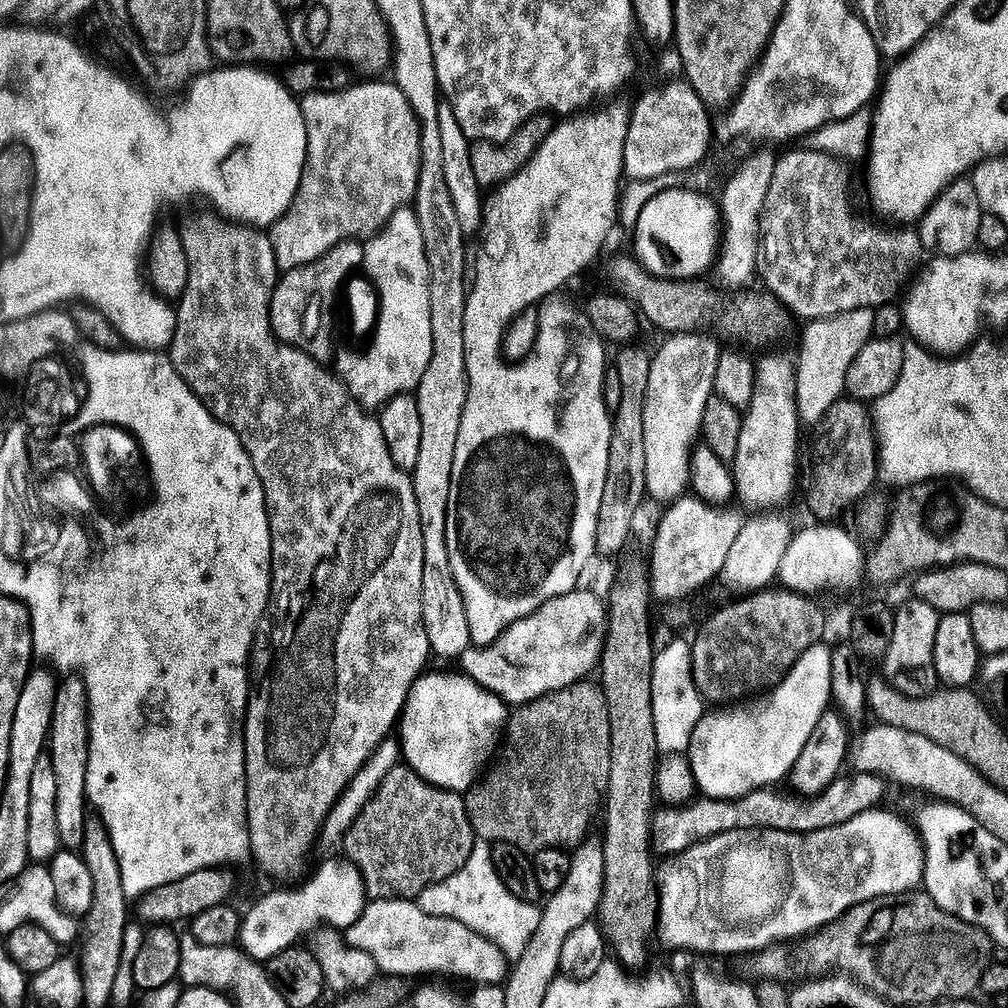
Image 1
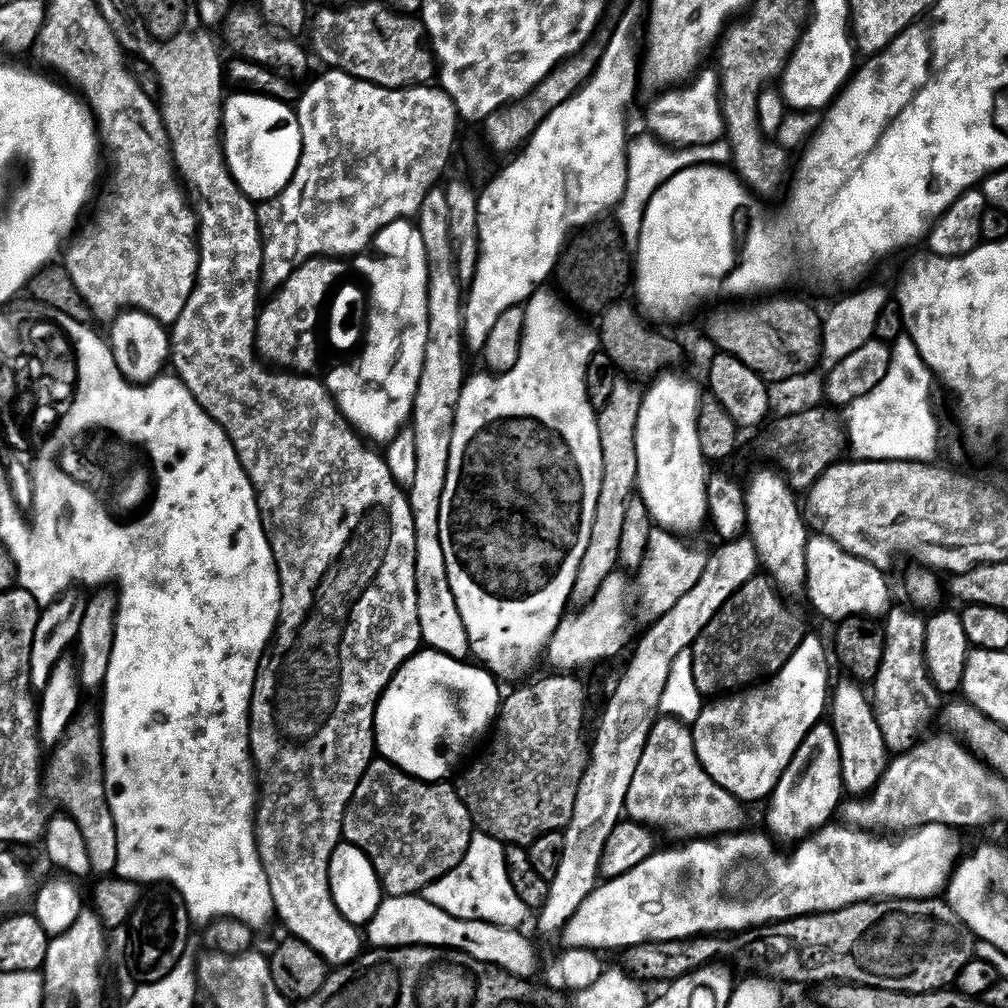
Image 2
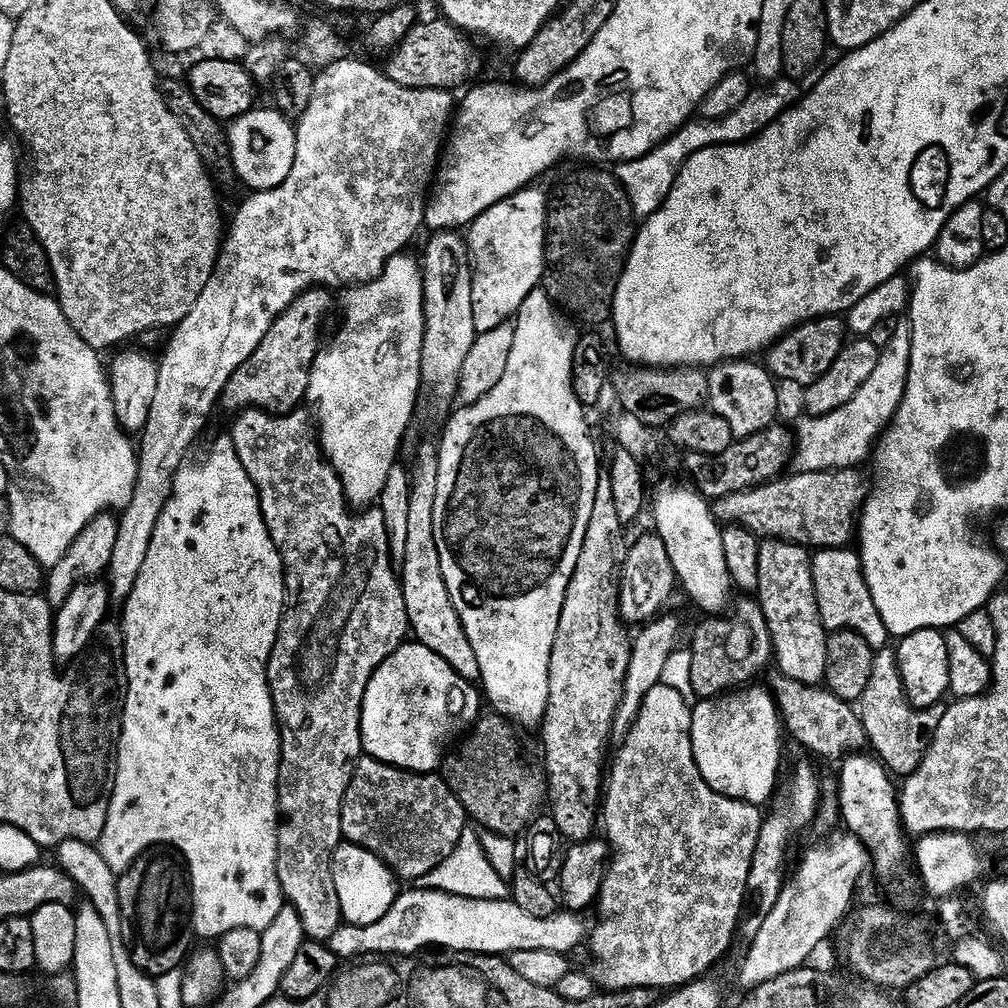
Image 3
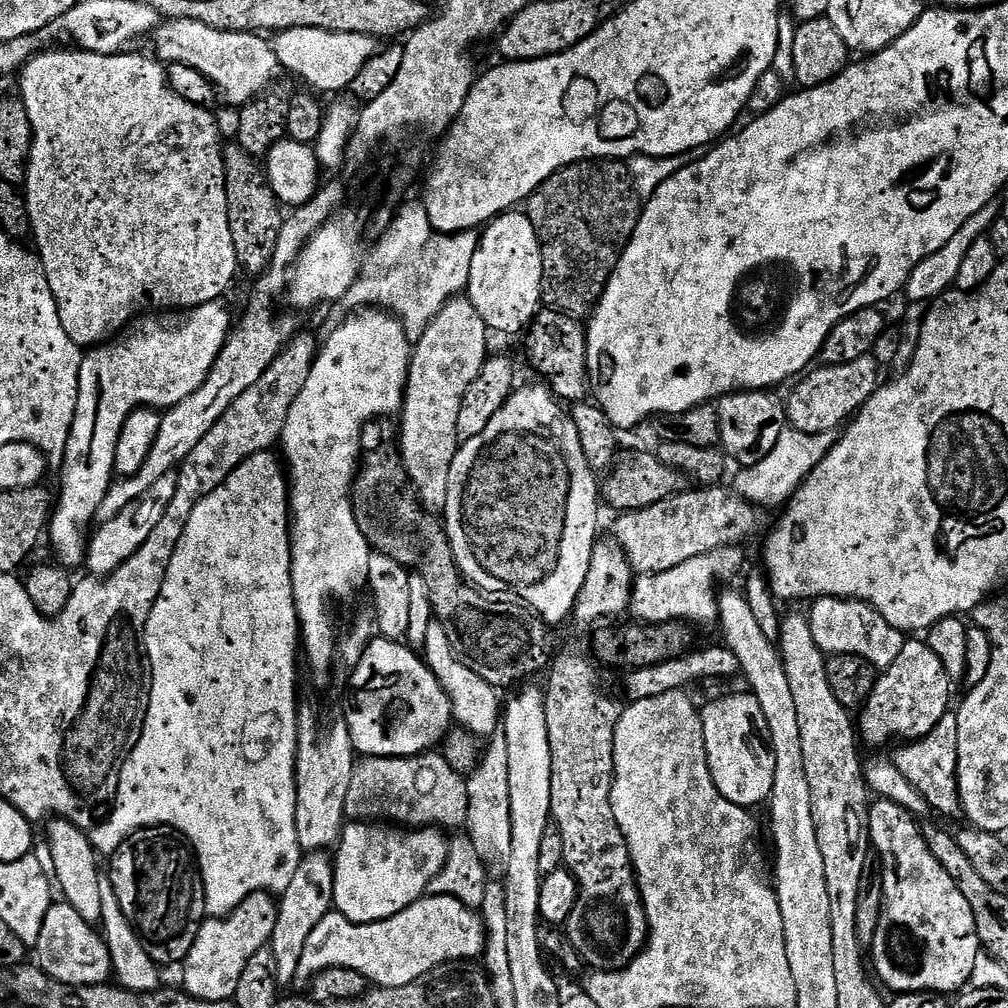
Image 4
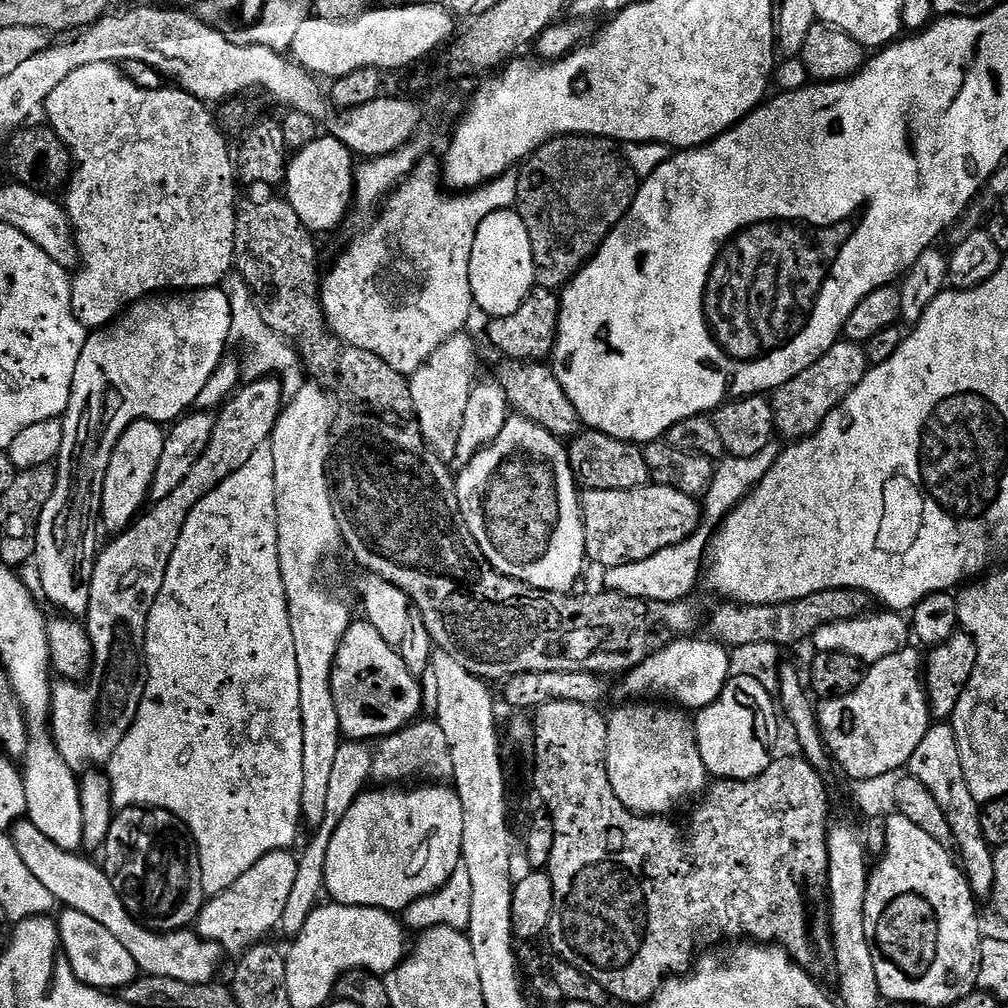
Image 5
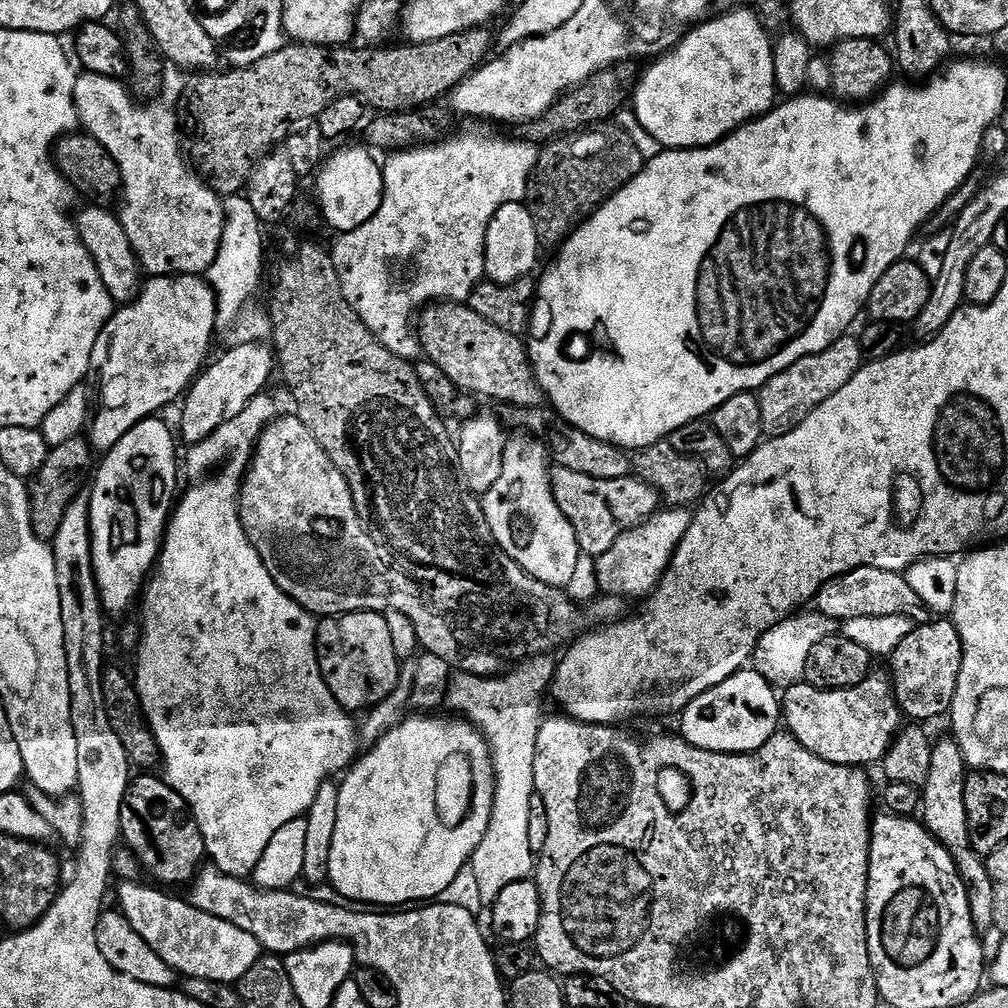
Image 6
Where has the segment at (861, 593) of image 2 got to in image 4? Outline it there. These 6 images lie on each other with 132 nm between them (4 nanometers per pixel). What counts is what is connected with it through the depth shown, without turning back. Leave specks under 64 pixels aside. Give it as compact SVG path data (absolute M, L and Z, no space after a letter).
M822 596L813 599L811 604L812 609L806 612L810 634L814 634L814 642L818 642L825 654L861 656L873 669L883 670L892 665L902 650L905 637L869 604L842 596Z

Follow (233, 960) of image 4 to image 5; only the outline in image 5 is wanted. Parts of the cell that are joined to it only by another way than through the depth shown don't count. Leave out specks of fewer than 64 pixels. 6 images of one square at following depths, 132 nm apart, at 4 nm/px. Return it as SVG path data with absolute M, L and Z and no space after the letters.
M288 850L279 852L271 852L266 854L258 862L254 862L254 866L250 866L250 870L246 870L246 874L242 874L242 878L238 878L238 882L234 882L234 886L227 888L225 892L220 892L218 895L211 897L205 903L204 909L194 921L195 931L200 934L205 940L212 940L219 944L223 951L239 958L248 951L254 944L261 943L265 939L264 936L268 931L279 929L280 919L286 910L286 902L290 902L290 893L294 882L298 878L299 859Z

